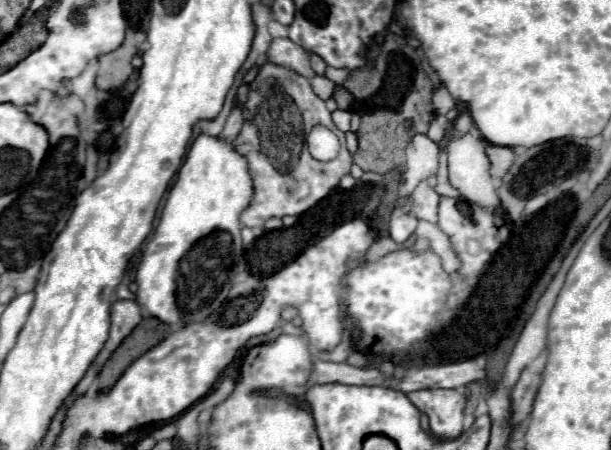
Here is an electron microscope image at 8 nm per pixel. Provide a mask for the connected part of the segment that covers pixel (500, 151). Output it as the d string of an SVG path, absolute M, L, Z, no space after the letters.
M491 144L491 146L487 148L487 152L489 152L491 164L493 164L493 168L491 168L493 176L499 176L499 178L501 178L501 176L509 170L509 164L513 164L513 158L515 158L515 156L513 156L511 148Z

